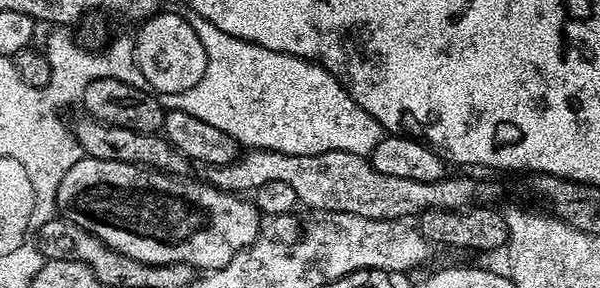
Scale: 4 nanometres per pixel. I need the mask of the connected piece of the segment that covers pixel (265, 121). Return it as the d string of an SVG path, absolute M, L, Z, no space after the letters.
M195 16L192 22L207 55L207 73L191 90L182 94L162 95L160 100L163 109L188 111L188 115L196 115L196 119L204 119L204 123L212 123L212 127L228 131L228 135L238 140L239 146L271 149L288 155L320 155L324 151L348 151L352 155L369 158L376 143L382 141L384 130L380 122L368 115L364 107L357 105L351 99L350 92L321 65L228 35L220 31L220 27L200 16Z

